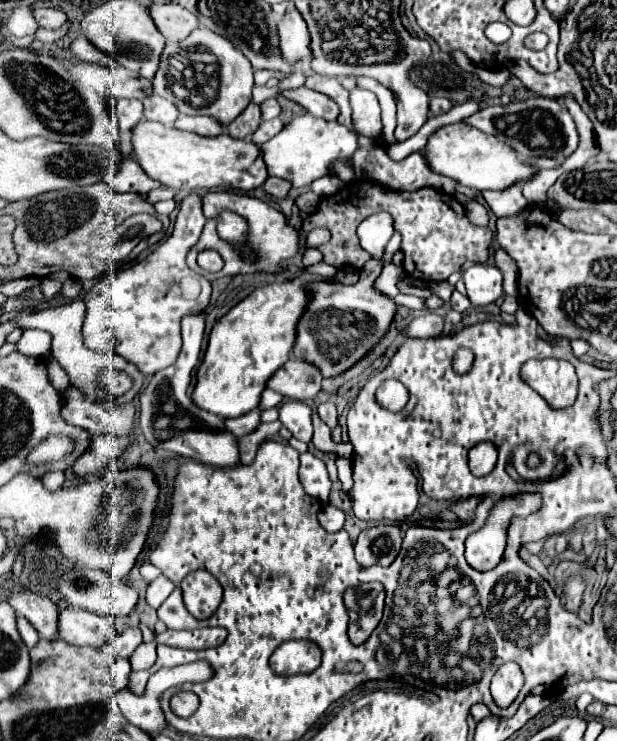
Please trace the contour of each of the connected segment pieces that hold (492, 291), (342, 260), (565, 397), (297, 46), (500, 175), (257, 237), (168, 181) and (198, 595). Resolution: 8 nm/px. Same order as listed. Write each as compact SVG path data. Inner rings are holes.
M474 264L464 272L468 298L474 306L488 306L496 302L502 290L502 272L492 264Z
M368 180L350 182L342 192L322 198L318 212L306 216L300 230L312 230L318 226L328 228L332 232L330 242L318 246L324 254L324 262L336 268L350 264L360 270L368 260L368 253L360 247L356 230L358 224L374 212L388 212L394 222L398 222L398 232L402 234L404 272L422 282L448 280L448 276L464 262L488 262L490 258L494 232L490 228L474 226L466 218L462 204L432 188L420 188L418 192L390 192L382 186L372 186Z
M528 360L522 366L522 379L524 378L524 382L538 392L552 408L570 407L577 398L578 377L574 372L574 366L568 360Z
M292 8L278 20L278 38L280 38L280 52L282 58L294 66L300 60L312 60L310 52L310 36L302 14Z
M448 124L438 128L428 136L428 142L424 146L426 162L430 164L432 172L438 172L442 176L450 176L458 180L462 186L468 186L472 190L504 190L506 186L514 182L528 180L536 170L528 166L526 162L518 160L514 150L506 144L502 144L496 136L484 134L478 128L472 128L468 124Z
M208 192L204 196L204 216L206 216L206 226L202 230L202 236L200 236L198 244L194 244L194 248L188 252L186 264L194 272L206 276L208 280L222 278L222 276L228 276L228 274L246 274L246 272L282 272L284 264L298 252L300 234L292 226L288 226L286 218L280 210L272 208L270 204L266 204L260 198L246 196L246 194L236 194L236 192ZM224 208L240 208L240 216L244 220L248 220L248 224L250 224L250 248L258 248L258 252L262 252L262 260L254 260L254 264L250 264L250 260L242 260L242 256L238 256L238 248L230 248L230 244L222 244L222 240L218 240L218 232L214 232L214 220L218 218L218 212L222 212ZM202 248L212 248L222 256L224 268L218 274L208 274L196 264L196 256Z
M142 120L134 132L130 132L132 154L136 156L140 168L154 180L168 188L182 192L200 192L214 186L224 186L232 190L254 190L268 178L262 152L250 140L236 140L228 132L216 138L204 138L192 132L182 132L168 128L158 122Z
M206 570L190 572L180 582L180 590L184 592L184 604L188 612L196 618L212 616L212 612L218 608L222 600L222 586Z

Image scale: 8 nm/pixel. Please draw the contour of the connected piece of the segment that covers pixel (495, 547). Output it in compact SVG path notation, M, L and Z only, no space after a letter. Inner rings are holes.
M516 492L512 496L502 496L494 502L494 508L490 510L484 526L474 532L478 536L468 536L468 540L465 541L464 556L472 568L476 570L492 570L500 564L502 560L502 554L504 554L504 548L506 548L506 538L508 538L508 526L512 524L512 518L526 518L534 512L538 512L542 506L542 494L540 492Z

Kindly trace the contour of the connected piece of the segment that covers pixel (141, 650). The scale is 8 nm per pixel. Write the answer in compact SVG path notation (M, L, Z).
M142 642L130 656L130 664L134 672L150 668L154 662L156 662L156 642Z

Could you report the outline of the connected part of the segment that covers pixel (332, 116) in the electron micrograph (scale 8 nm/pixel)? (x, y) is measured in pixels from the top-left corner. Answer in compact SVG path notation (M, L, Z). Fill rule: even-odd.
M306 86L296 88L296 90L288 90L288 92L282 92L282 94L288 100L294 100L300 106L304 106L312 116L334 121L338 118L338 114L340 114L340 108L338 108L338 104L334 100L330 100L326 94L314 92L310 88L306 88Z

